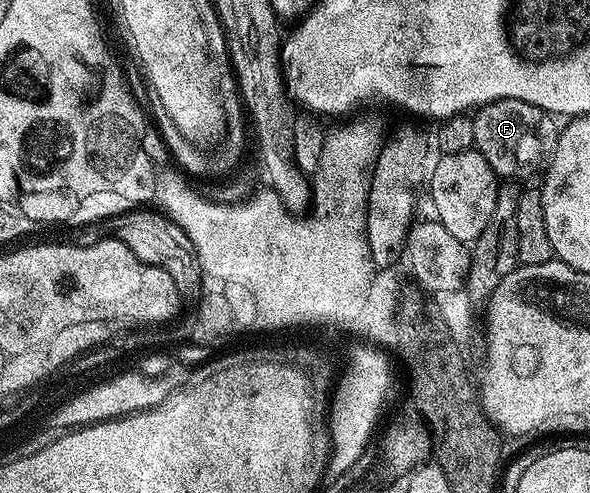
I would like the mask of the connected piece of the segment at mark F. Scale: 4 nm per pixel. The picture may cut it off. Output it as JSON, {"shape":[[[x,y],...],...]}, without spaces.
{"shape":[[[493,100],[490,104],[483,104],[473,113],[472,119],[474,148],[486,159],[488,166],[492,166],[492,170],[500,178],[517,177],[521,174],[520,172],[526,172],[529,168],[536,167],[538,163],[541,165],[554,151],[560,131],[559,121],[551,113],[519,100]]]}

